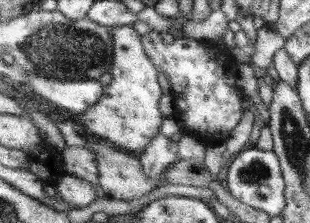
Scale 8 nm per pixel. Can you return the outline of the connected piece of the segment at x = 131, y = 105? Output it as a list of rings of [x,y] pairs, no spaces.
[[[133,25],[113,28],[116,38],[116,64],[112,72],[113,80],[107,86],[105,97],[100,103],[80,115],[81,124],[96,137],[111,141],[117,149],[141,155],[153,138],[161,132],[165,116],[161,112],[163,88],[159,73],[141,36]]]

